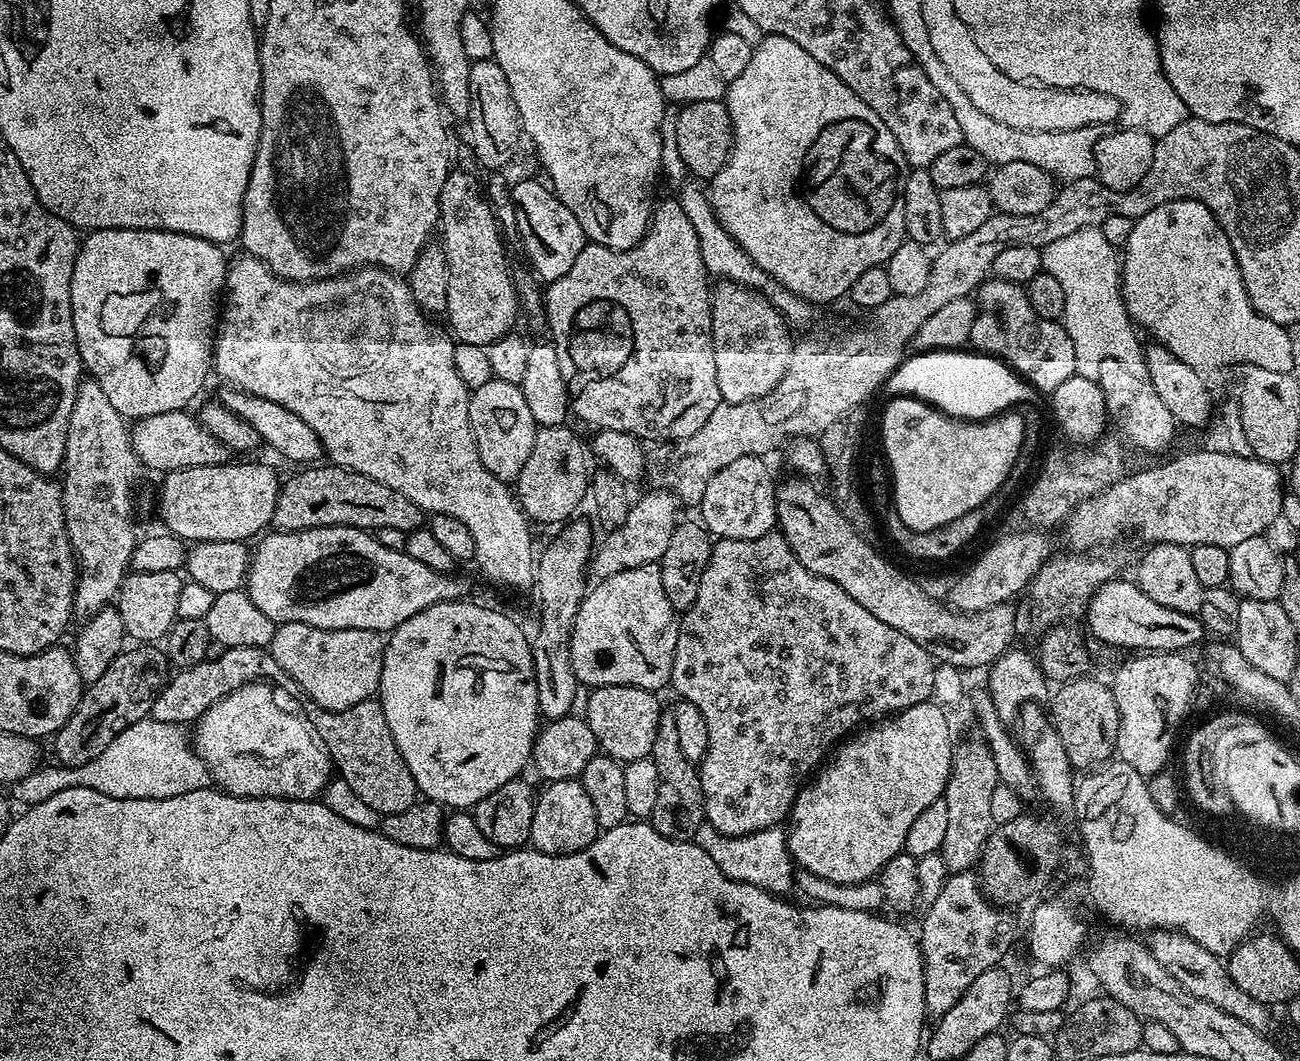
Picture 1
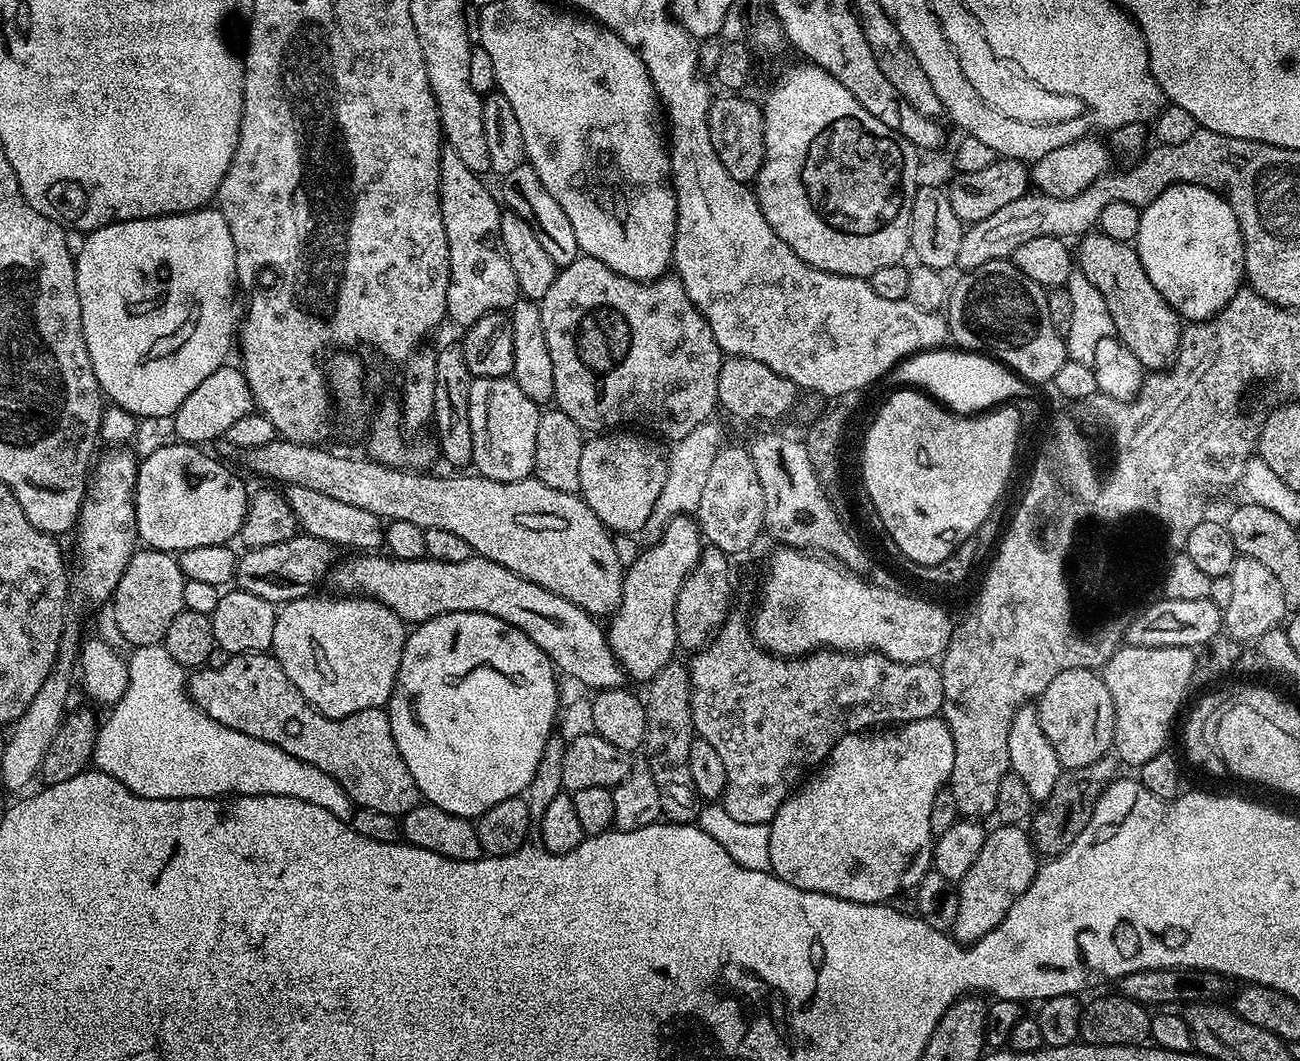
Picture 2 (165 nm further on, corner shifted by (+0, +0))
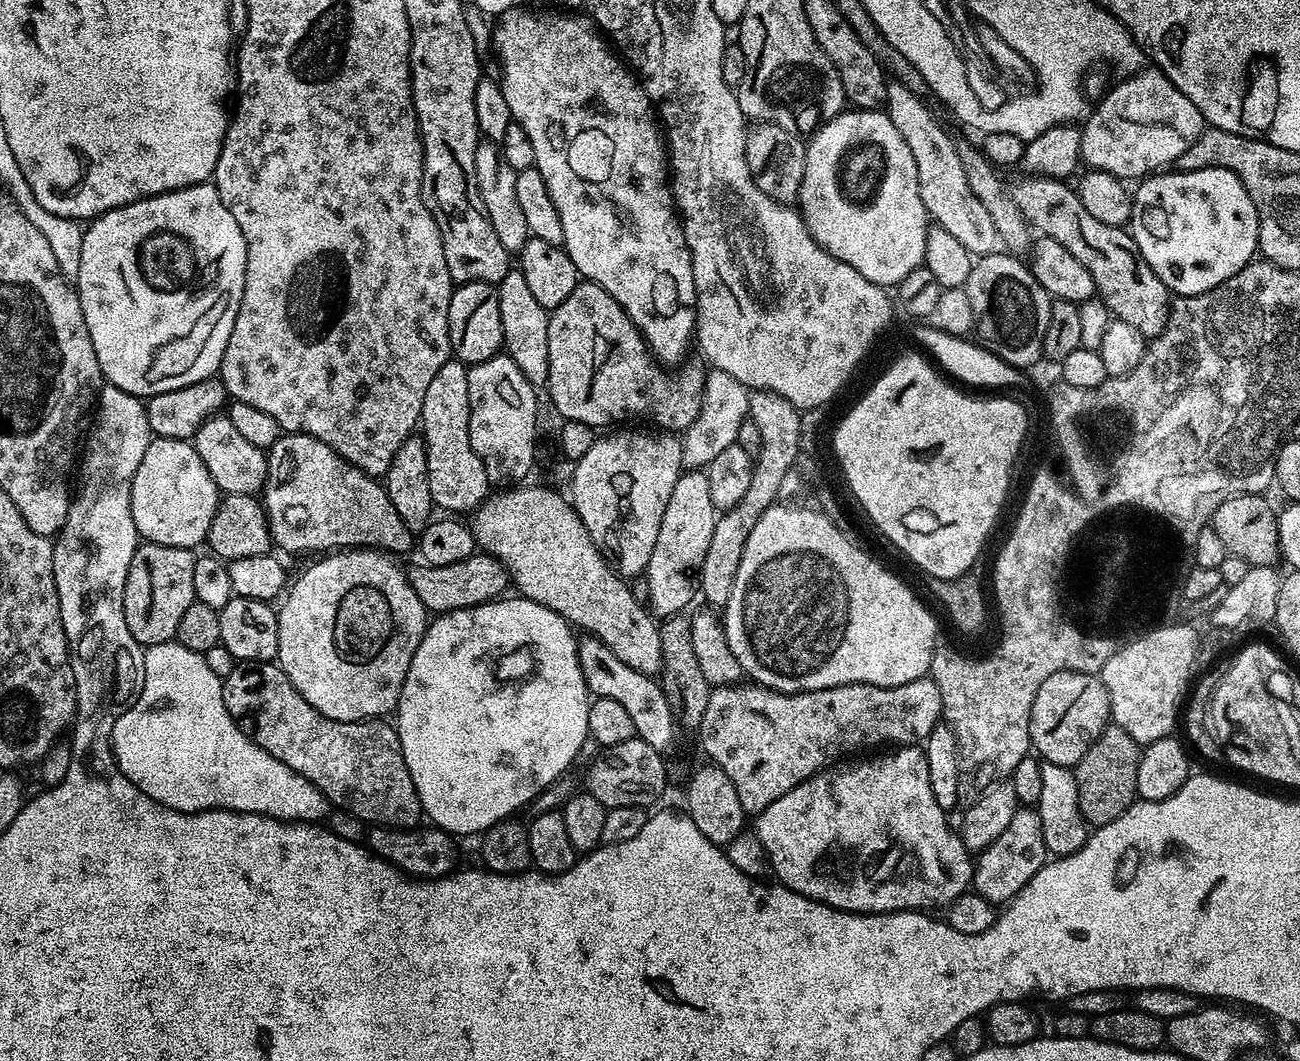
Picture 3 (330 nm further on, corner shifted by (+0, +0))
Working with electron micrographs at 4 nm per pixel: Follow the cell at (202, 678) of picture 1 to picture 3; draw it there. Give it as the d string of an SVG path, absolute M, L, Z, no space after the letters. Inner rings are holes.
M245 660L231 665L228 676L223 677L224 701L226 710L235 718L236 724L262 750L274 754L278 762L286 762L290 770L302 774L327 798L329 805L354 814L360 820L372 826L391 826L410 828L419 825L422 820L420 799L414 790L414 778L410 778L410 770L406 770L406 758L402 758L402 746L398 742L395 727L387 719L355 720L354 722L338 722L334 718L326 718L286 678L279 663L266 660Z

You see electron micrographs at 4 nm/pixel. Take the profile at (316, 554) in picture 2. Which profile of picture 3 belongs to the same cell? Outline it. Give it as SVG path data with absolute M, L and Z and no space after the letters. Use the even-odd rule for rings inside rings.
M473 554L470 558L453 562L450 566L430 566L416 562L413 568L407 569L407 573L410 586L414 586L414 594L422 598L425 608L432 614L486 604L490 600L503 597L504 587L509 587L510 584L508 569L499 560L487 554Z

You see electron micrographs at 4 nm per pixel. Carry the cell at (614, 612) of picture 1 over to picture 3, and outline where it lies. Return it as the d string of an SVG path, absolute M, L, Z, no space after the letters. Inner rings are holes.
M684 470L674 484L670 500L666 505L662 522L658 529L658 540L650 556L646 579L649 582L649 600L647 607L657 617L674 616L685 611L684 607L695 597L698 592L697 576L702 566L702 558L706 558L706 550L710 546L710 534L714 534L718 510L714 506L714 498L710 498L710 482L707 471Z

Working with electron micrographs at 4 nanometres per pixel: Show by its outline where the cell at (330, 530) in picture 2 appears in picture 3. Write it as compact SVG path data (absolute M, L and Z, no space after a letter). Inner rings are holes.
M228 415L210 416L196 432L194 443L198 458L202 458L202 466L210 470L210 478L214 478L221 493L229 496L250 496L263 489L264 479L268 477L268 458L265 449L246 442L246 438L242 438L242 433L230 423Z

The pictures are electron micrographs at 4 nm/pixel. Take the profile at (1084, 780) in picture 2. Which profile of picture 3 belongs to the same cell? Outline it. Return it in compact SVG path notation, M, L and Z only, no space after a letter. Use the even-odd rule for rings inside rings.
M1108 726L1090 746L1089 752L1077 762L1074 771L1078 782L1078 806L1082 810L1084 820L1088 825L1099 826L1106 822L1114 822L1114 818L1118 818L1131 804L1136 803L1138 799L1136 795L1138 762L1140 761L1141 751L1141 745L1136 744L1134 738L1130 738L1130 734L1126 734L1126 730Z

